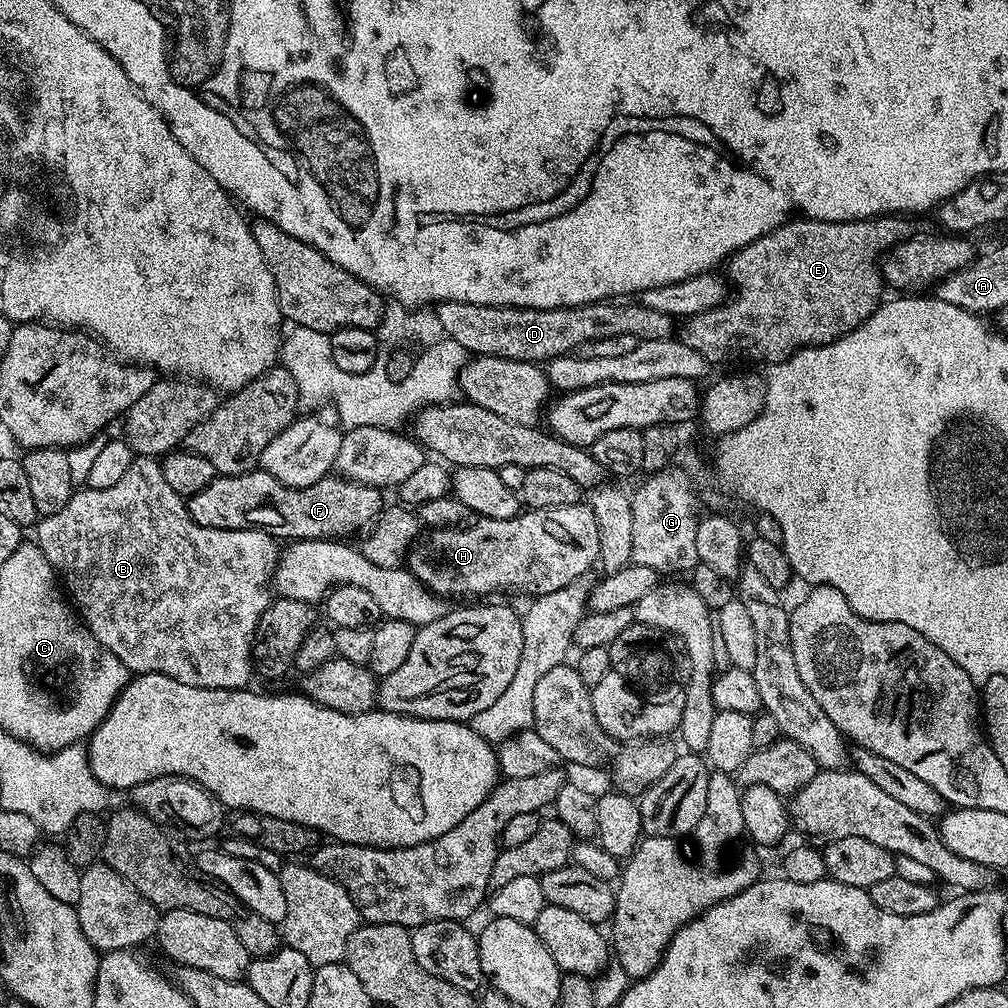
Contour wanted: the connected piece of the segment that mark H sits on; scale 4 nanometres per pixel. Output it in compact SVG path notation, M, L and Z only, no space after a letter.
M587 502L570 506L528 508L520 511L514 518L480 518L475 522L469 522L459 528L433 528L427 533L429 536L421 535L408 549L406 567L428 591L449 598L448 596L464 596L467 592L476 596L479 592L488 592L496 587L517 588L520 592L529 592L528 596L535 598L559 590L589 571L600 555L598 522L594 522L594 514Z

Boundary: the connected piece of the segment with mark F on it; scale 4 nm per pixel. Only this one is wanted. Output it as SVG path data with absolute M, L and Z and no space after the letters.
M253 470L237 476L217 475L210 486L187 497L186 503L188 516L198 522L198 526L218 530L263 528L273 537L291 542L344 538L347 532L359 533L380 515L386 504L384 496L381 489L360 484L357 480L346 480L339 474L326 475L305 488L291 488L278 482L278 478L268 472Z

